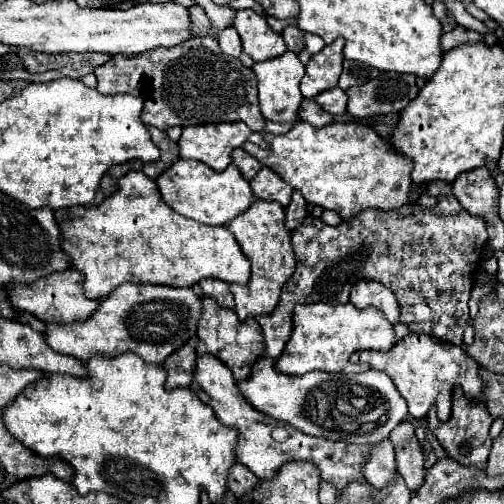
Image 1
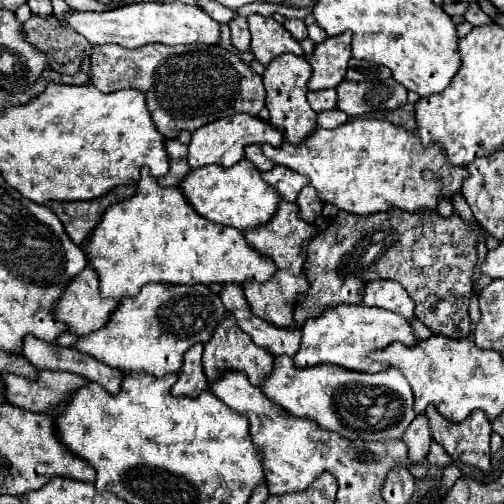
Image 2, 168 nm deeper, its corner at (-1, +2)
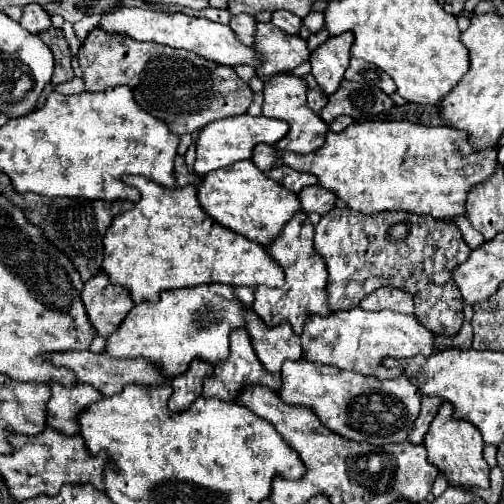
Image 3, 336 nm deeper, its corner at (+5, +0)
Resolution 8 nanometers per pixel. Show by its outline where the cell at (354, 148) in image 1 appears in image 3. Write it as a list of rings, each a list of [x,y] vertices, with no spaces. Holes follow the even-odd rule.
[[[366,121],[352,123],[340,133],[328,133],[326,143],[308,155],[278,153],[290,167],[318,177],[318,183],[334,191],[350,209],[360,213],[380,211],[410,211],[416,215],[432,215],[436,219],[454,219],[466,215],[466,195],[476,185],[482,185],[496,171],[498,149],[474,149],[468,133],[452,127],[426,127],[410,121]]]

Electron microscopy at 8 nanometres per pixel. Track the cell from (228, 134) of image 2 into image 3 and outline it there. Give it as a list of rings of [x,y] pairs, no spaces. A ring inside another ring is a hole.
[[[248,113],[238,115],[238,117],[230,117],[230,119],[222,119],[222,121],[212,121],[210,125],[206,125],[206,129],[202,129],[202,133],[196,139],[196,163],[194,163],[194,173],[204,177],[210,171],[222,169],[222,167],[230,167],[236,161],[242,159],[252,159],[252,149],[258,143],[266,143],[266,145],[274,145],[276,141],[280,141],[286,133],[288,133],[288,123],[282,119],[266,119],[264,115],[252,117]]]

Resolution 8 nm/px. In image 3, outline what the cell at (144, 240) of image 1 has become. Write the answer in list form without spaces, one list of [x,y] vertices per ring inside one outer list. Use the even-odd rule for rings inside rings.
[[[130,177],[138,183],[142,199],[134,209],[114,217],[114,225],[104,237],[102,269],[110,281],[130,289],[134,303],[158,301],[162,291],[194,287],[200,283],[228,283],[232,287],[280,287],[282,267],[264,251],[260,243],[218,225],[200,205],[196,187],[168,189],[148,177]]]

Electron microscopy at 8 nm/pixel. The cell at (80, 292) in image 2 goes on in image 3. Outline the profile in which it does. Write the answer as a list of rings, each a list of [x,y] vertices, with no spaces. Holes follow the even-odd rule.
[[[104,271],[84,285],[82,301],[96,333],[102,337],[110,337],[134,307],[130,291],[126,287],[112,285]]]

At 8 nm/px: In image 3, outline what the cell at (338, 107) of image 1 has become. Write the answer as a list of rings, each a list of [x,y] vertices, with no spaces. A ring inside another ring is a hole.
[[[312,73],[304,75],[302,79],[304,79],[304,81],[306,81],[306,85],[308,85],[308,91],[306,91],[306,95],[308,95],[308,107],[310,107],[312,111],[316,111],[316,113],[318,113],[318,111],[326,105],[328,97],[326,97],[326,93],[318,87],[318,83],[314,81],[314,75],[312,75]]]

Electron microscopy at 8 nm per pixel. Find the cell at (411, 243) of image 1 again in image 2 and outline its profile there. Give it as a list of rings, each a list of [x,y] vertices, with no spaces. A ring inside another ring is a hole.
[[[390,209],[368,217],[338,211],[332,227],[318,231],[308,243],[304,277],[310,287],[296,299],[292,329],[300,329],[306,319],[320,315],[326,307],[362,303],[364,283],[370,279],[392,279],[414,299],[416,319],[432,333],[450,339],[468,337],[472,325],[468,301],[480,231],[478,225],[464,223],[458,213],[444,219],[428,209],[414,213]]]

